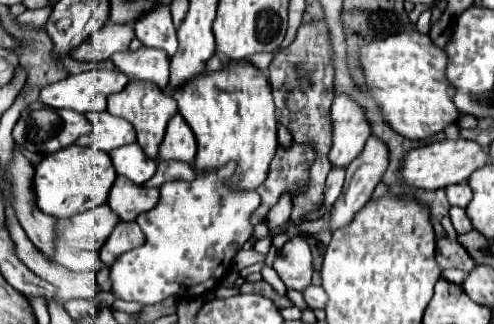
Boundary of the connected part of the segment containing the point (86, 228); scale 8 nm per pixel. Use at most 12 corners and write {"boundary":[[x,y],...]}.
{"boundary":[[101,204],[56,218],[57,242],[99,254],[119,218]]}

